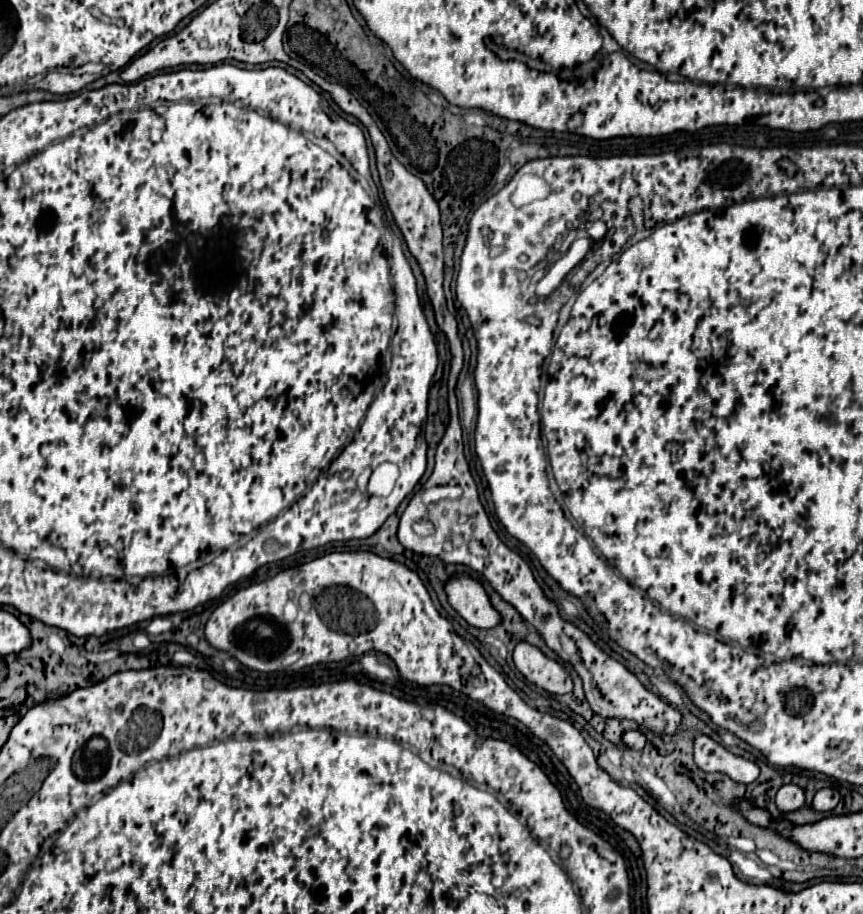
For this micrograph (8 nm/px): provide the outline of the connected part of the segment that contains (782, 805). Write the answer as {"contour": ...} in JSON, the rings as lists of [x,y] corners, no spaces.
{"contour":[[[787,784],[777,792],[775,804],[777,804],[779,812],[793,812],[793,810],[799,810],[805,804],[805,794],[799,786]]]}

